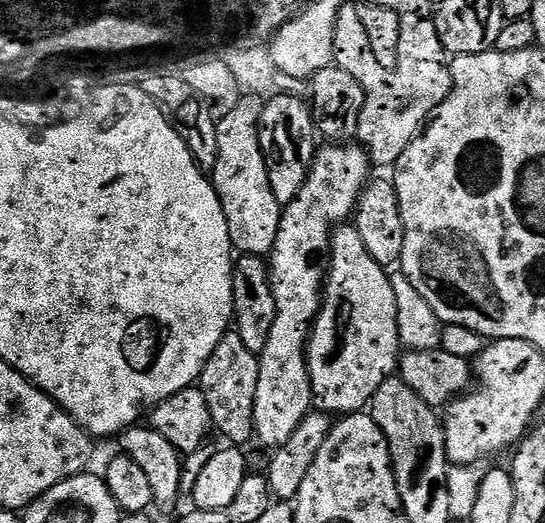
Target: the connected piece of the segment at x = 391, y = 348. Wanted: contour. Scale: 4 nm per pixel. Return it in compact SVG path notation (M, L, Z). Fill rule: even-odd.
M340 225L331 240L323 305L307 340L314 405L332 416L355 416L366 411L377 388L396 373L400 357L397 296L393 296L391 274L369 256L354 225Z

